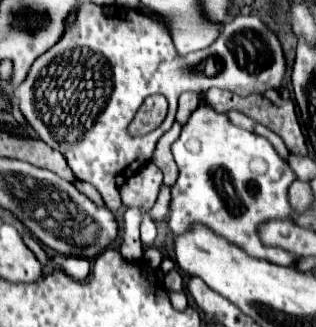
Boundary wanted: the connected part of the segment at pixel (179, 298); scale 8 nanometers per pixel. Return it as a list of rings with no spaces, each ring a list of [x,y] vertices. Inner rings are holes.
[[[164,289],[164,291],[168,293],[168,297],[170,297],[170,303],[172,303],[172,307],[174,307],[174,309],[180,309],[180,311],[184,311],[184,309],[188,307],[186,293],[184,293],[184,291],[178,291],[178,293],[174,293],[174,291],[168,291],[168,289]]]

